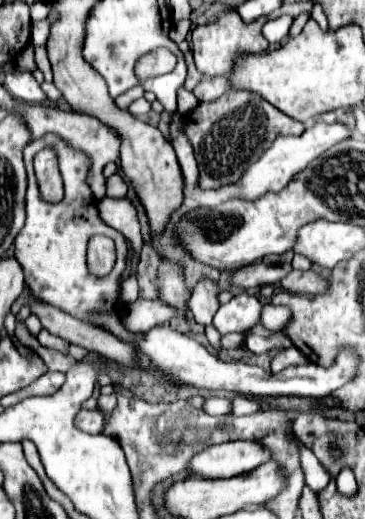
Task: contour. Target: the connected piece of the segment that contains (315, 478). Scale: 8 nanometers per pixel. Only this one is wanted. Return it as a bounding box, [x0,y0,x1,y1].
[300,446,330,492]

